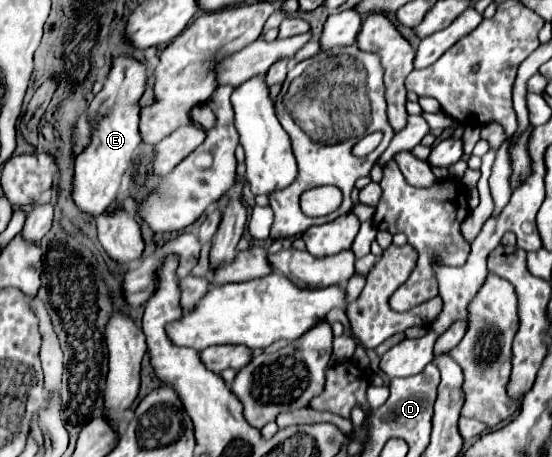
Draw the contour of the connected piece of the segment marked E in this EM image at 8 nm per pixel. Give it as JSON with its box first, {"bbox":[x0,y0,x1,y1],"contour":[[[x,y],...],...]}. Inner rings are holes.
{"bbox":[74,56,146,216],"contour":[[[116,56],[110,76],[102,88],[100,94],[92,100],[88,108],[88,120],[92,124],[90,142],[84,148],[84,152],[78,154],[76,170],[74,170],[74,202],[76,206],[90,214],[98,216],[102,214],[116,198],[116,192],[120,190],[122,176],[130,168],[136,148],[140,144],[138,134],[138,114],[140,114],[140,98],[146,90],[146,68],[126,56]]]}

